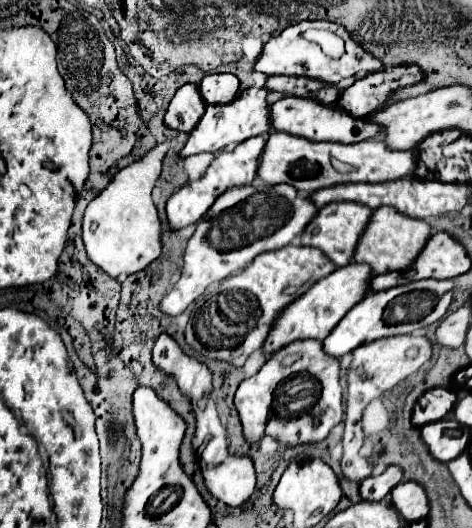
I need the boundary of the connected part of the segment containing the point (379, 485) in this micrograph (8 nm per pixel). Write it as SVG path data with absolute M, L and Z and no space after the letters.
M391 465L391 467L387 467L387 471L383 475L367 477L361 483L361 495L365 501L381 501L385 495L391 493L391 489L395 485L399 485L401 479L403 479L403 469L397 465Z

